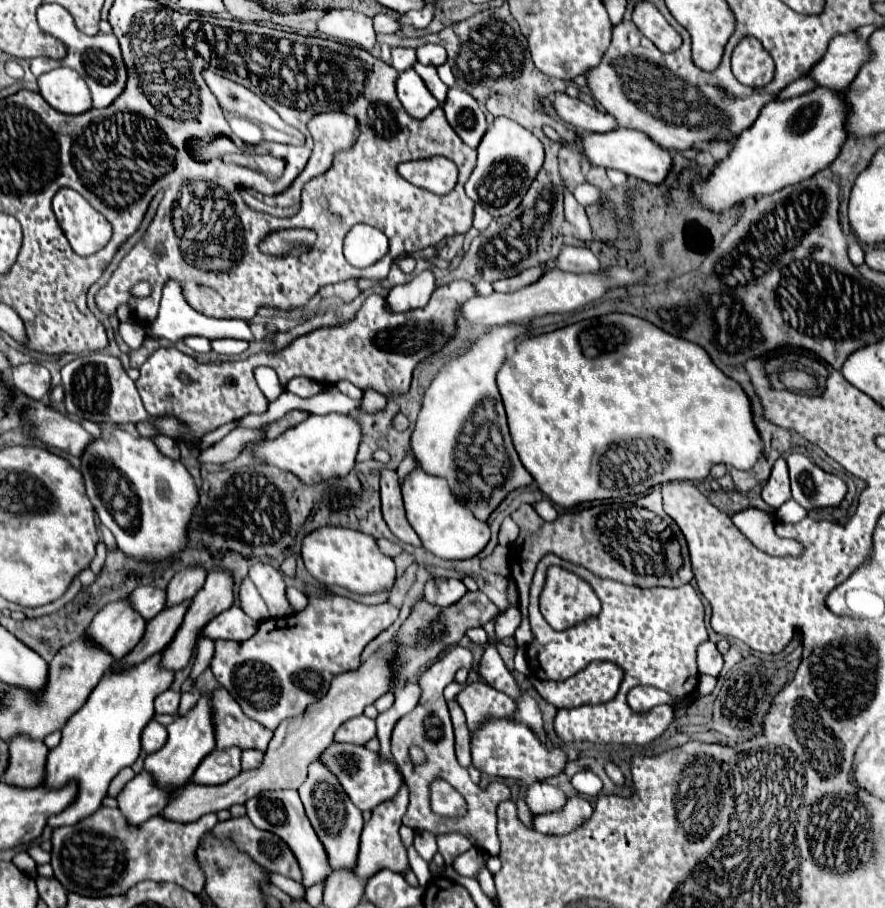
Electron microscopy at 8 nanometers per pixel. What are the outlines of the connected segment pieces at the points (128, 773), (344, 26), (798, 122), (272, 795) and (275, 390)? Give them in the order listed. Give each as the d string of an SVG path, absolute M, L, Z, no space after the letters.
M123 768L113 780L111 780L111 784L109 784L109 796L117 796L117 792L131 780L135 776L135 772L133 772L133 768Z
M329 10L317 20L317 34L341 42L355 44L371 50L375 44L375 32L371 18L355 10Z
M811 90L803 96L797 96L797 98L791 98L785 102L777 102L777 100L769 102L761 110L759 118L739 134L729 156L715 164L715 168L711 170L707 180L699 180L699 182L691 184L693 198L699 200L699 204L711 212L725 212L727 208L739 206L749 196L773 194L789 184L797 184L797 182L811 178L815 172L823 170L827 164L831 164L831 160L835 160L843 140L847 138L847 132L843 126L845 114L847 114L847 104L843 100L843 92L815 92L815 90Z
M297 790L263 792L261 796L247 800L245 808L247 808L247 816L251 818L251 822L257 828L277 834L291 846L291 850L295 852L295 856L299 860L299 866L303 868L303 886L305 888L309 888L311 884L323 882L331 874L331 870L327 870L327 854L323 852L323 844L319 844L319 838L315 838L315 832L309 824L309 818L305 816L303 802L301 802Z
M257 368L255 378L257 378L257 384L259 384L259 388L265 394L269 403L283 392L283 388L277 380L277 374L271 368Z

